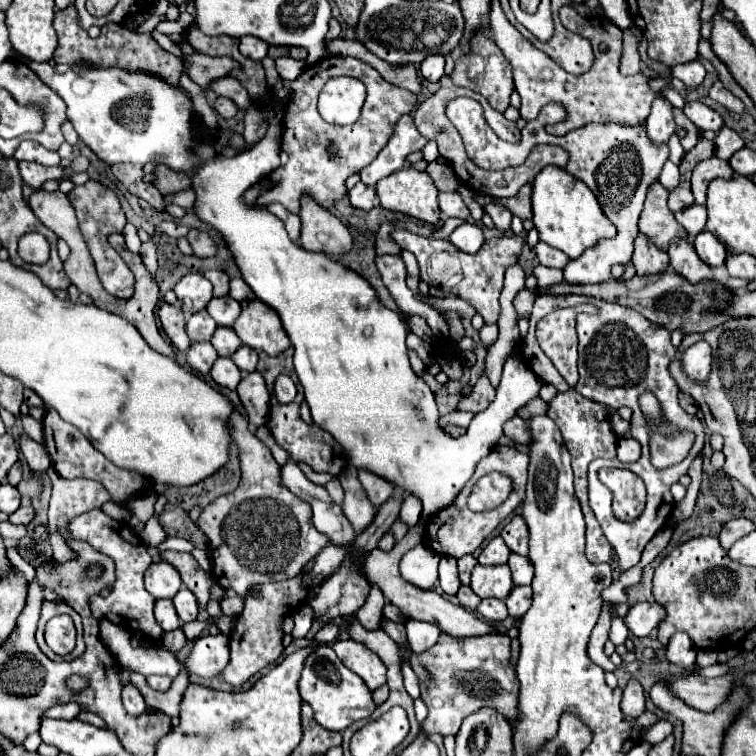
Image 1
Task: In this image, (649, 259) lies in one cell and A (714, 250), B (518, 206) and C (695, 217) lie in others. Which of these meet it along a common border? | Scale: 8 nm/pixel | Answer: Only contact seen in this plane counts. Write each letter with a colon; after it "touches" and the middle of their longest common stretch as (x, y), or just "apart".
A: apart
B: apart
C: apart

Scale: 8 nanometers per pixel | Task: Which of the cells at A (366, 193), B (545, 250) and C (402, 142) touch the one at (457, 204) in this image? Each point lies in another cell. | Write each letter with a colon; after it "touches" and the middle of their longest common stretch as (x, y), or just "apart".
A: apart
B: apart
C: apart

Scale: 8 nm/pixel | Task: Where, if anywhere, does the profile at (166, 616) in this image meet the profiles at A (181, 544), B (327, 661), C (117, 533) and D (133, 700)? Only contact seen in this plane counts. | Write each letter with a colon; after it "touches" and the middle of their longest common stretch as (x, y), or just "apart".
A: apart
B: apart
C: touches (155, 617)
D: apart

